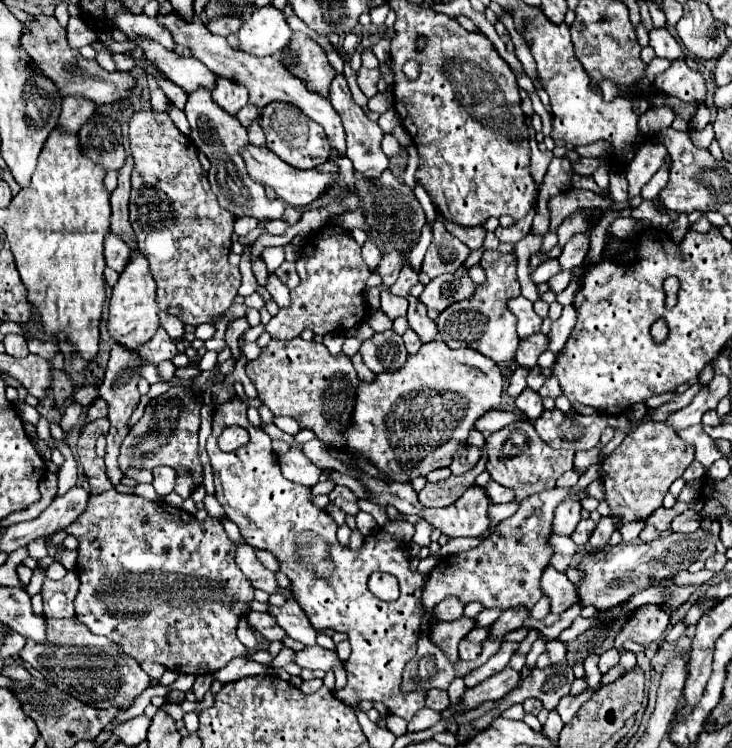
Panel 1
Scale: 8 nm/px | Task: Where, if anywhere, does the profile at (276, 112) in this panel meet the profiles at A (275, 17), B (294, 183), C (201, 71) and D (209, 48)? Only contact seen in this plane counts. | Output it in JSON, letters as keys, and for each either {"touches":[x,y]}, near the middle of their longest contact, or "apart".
{"A":"apart","B":{"touches":[286,162]},"C":"apart","D":{"touches":[304,115]}}

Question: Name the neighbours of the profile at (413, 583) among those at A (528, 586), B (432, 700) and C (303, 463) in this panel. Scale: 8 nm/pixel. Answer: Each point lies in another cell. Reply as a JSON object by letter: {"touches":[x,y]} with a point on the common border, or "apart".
{"A":{"touches":[422,595]},"B":{"touches":[425,697]},"C":{"touches":[288,478]}}

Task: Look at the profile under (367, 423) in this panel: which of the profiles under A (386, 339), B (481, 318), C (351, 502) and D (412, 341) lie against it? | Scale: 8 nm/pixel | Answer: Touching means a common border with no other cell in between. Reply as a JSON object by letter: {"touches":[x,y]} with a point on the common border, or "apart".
{"A":{"touches":[396,370]},"B":{"touches":[469,348]},"C":"apart","D":{"touches":[417,351]}}

